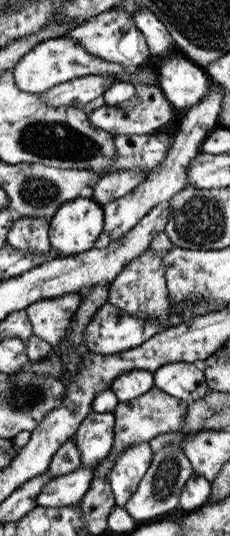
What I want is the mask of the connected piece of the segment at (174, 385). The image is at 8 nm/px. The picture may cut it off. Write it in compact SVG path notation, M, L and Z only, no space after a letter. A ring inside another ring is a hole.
M172 362L153 373L154 385L172 397L192 402L208 393L208 384L202 366L195 362Z

